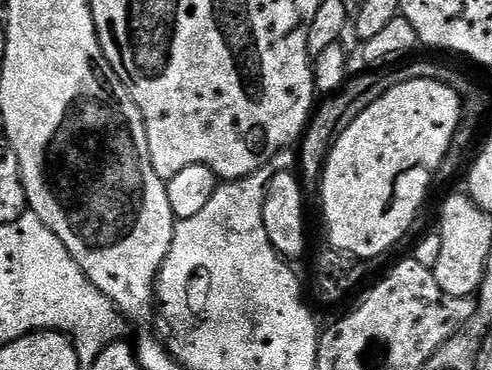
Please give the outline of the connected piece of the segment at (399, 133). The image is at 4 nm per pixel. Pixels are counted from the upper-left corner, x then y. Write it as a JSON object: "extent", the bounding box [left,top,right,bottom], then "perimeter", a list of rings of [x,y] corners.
{"extent":[319,79,463,261],"perimeter":[[[406,79],[404,81],[394,82],[393,86],[389,88],[387,91],[382,91],[380,95],[374,98],[374,101],[371,105],[367,105],[367,109],[363,109],[363,113],[359,113],[359,117],[355,117],[354,119],[348,120],[347,126],[345,128],[345,132],[343,133],[343,137],[339,137],[339,141],[333,146],[333,151],[329,154],[329,159],[325,162],[325,172],[321,174],[321,181],[319,184],[319,192],[321,191],[321,215],[325,218],[325,231],[329,234],[329,243],[328,246],[332,248],[334,251],[339,251],[343,255],[350,256],[354,259],[359,259],[362,261],[370,261],[369,259],[377,259],[380,255],[385,255],[389,250],[392,249],[393,246],[396,245],[397,242],[400,241],[401,238],[404,237],[405,234],[408,233],[409,230],[413,227],[413,222],[417,219],[417,210],[420,209],[421,206],[425,203],[425,194],[428,191],[431,191],[431,188],[434,186],[435,180],[437,179],[437,171],[441,167],[441,162],[445,160],[445,155],[449,151],[449,146],[453,143],[453,138],[455,137],[455,133],[457,132],[457,126],[460,125],[461,120],[463,118],[463,100],[460,95],[458,95],[457,91],[454,87],[450,87],[447,83],[442,83],[439,79]]]}

